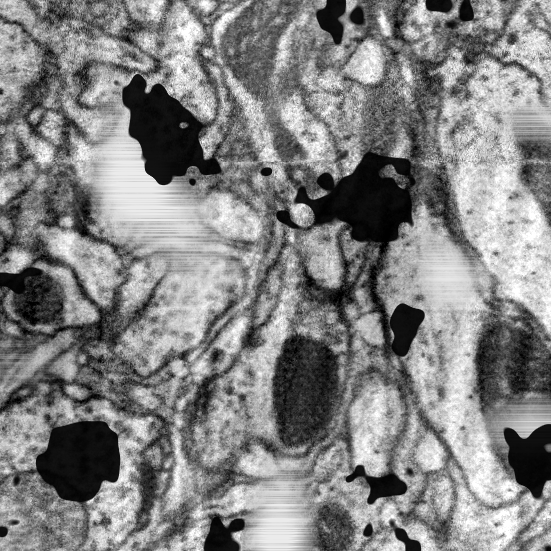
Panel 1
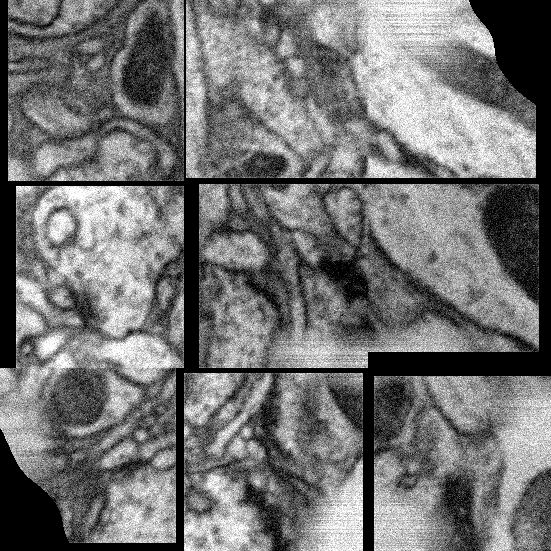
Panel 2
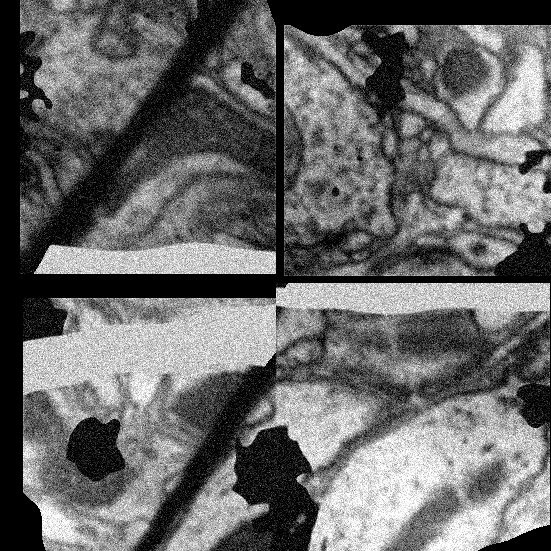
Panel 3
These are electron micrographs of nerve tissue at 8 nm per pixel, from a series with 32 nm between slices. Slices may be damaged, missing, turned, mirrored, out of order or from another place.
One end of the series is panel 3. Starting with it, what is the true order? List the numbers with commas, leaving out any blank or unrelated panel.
3, 1, 2

